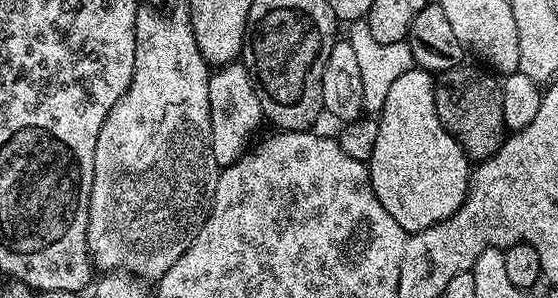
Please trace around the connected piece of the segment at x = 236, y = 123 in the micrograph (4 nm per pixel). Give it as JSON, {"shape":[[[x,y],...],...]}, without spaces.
{"shape":[[[241,61],[228,63],[211,74],[208,81],[208,109],[212,157],[216,157],[219,168],[230,167],[247,154],[246,145],[253,137],[254,130],[264,123],[260,97],[256,97],[252,77]]]}

